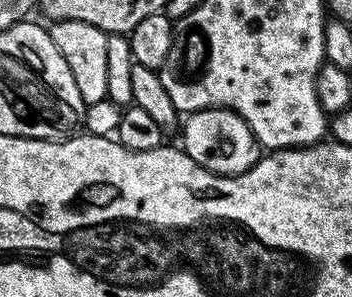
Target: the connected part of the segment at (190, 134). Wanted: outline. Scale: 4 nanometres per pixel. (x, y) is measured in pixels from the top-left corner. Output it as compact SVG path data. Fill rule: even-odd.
M201 109L197 113L190 113L184 118L180 133L180 144L185 154L207 171L224 177L234 177L247 171L263 155L251 127L247 127L243 118L229 109Z

